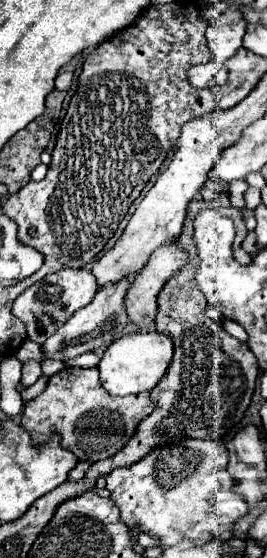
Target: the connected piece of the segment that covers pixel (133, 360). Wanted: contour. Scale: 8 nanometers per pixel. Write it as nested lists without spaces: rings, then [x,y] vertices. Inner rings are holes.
[[[135,332],[115,340],[99,362],[101,384],[113,396],[127,396],[139,392],[151,392],[165,376],[173,358],[173,342],[161,332]]]

